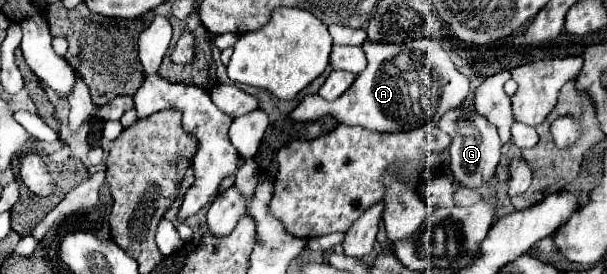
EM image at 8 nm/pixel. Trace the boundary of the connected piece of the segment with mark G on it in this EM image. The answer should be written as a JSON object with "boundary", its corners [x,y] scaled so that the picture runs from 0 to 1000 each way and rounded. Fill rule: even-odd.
{"boundary":[[[753,387],[753,394],[743,394],[740,409],[733,409],[733,423],[727,423],[720,460],[746,504],[743,540],[740,540],[743,620],[759,672],[766,672],[769,686],[786,686],[812,650],[815,613],[825,584],[825,511],[819,496],[819,474],[812,467],[812,453],[806,453],[783,401]]]}

